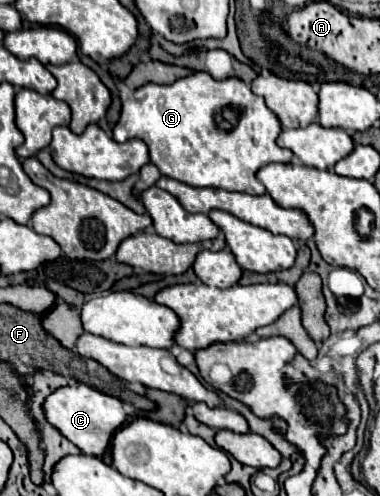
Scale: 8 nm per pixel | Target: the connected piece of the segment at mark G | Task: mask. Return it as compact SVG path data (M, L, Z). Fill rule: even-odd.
M193 72L173 84L145 84L137 88L121 106L113 140L143 140L159 172L189 186L265 194L265 186L255 178L255 172L269 162L289 162L293 156L275 144L279 132L277 116L243 80L215 80L209 72ZM225 106L239 110L237 124L231 130L223 130L215 122L215 114Z

